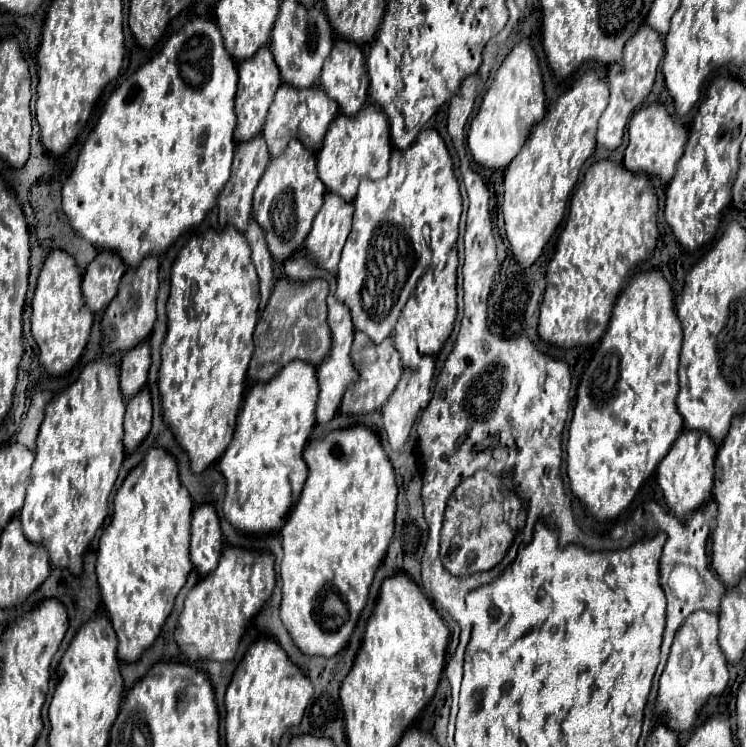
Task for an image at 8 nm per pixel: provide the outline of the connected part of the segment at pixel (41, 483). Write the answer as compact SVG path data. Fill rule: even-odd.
M103 359L85 363L79 379L45 407L31 483L19 517L29 541L47 543L53 567L79 575L83 553L107 517L107 499L125 459L123 413L119 371Z

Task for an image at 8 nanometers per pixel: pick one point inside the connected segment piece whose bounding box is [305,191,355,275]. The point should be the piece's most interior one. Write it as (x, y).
(332, 224)

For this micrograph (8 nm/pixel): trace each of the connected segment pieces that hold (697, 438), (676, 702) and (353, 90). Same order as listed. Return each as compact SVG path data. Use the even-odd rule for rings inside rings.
M685 429L679 433L675 443L671 445L665 459L659 463L657 481L663 489L667 505L671 507L671 511L675 515L687 517L709 499L711 487L713 487L717 449L719 449L719 445L709 437L709 433Z
M697 611L679 627L667 667L659 681L659 697L655 703L655 715L665 715L665 721L675 731L687 731L693 727L699 709L711 695L721 695L729 681L727 659L717 645L717 613Z
M335 39L335 49L323 65L321 87L325 93L335 99L341 107L341 113L355 115L367 101L369 77L365 69L365 57L361 47Z

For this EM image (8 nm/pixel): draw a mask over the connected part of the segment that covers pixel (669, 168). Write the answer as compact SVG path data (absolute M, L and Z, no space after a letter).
M663 103L641 107L629 121L629 145L625 149L623 165L635 173L657 175L663 181L671 181L675 173L675 165L683 155L685 141L687 141L687 129L675 125Z

